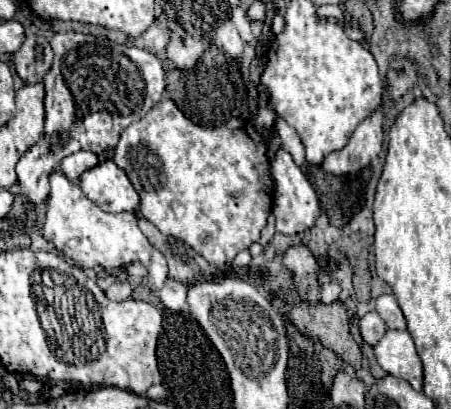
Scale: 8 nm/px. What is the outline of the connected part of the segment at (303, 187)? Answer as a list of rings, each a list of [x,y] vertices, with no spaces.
[[[283,146],[275,152],[275,158],[271,162],[271,176],[273,176],[273,182],[275,182],[273,214],[277,218],[277,222],[275,222],[277,232],[287,234],[287,236],[305,234],[315,224],[321,208],[319,208],[319,200],[317,200],[317,194],[315,194],[311,182],[305,178],[301,168],[293,162],[291,154]]]

